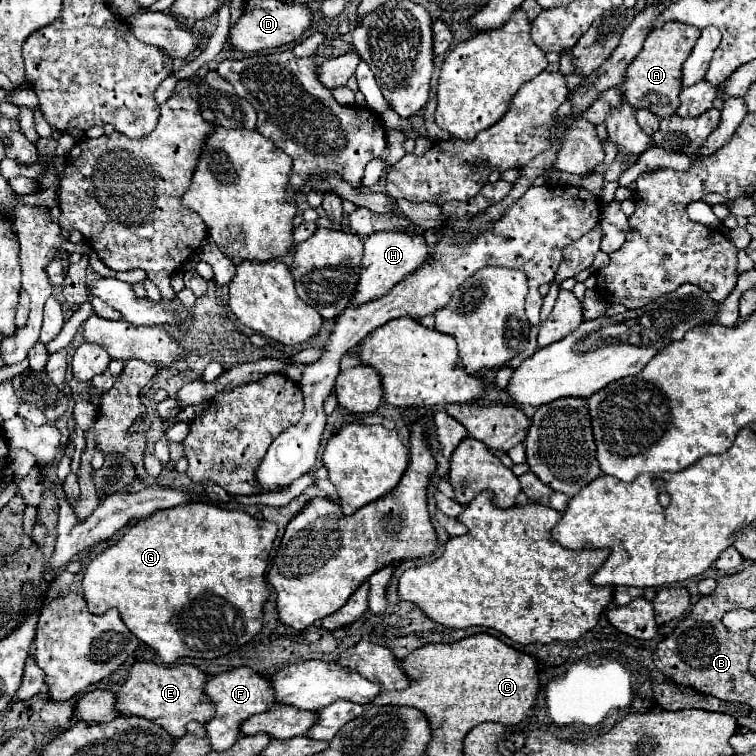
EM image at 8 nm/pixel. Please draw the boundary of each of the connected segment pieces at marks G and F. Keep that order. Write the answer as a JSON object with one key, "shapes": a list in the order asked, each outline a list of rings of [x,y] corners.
{"shapes":[[[[210,502],[163,509],[131,525],[119,543],[107,547],[87,565],[83,597],[95,615],[103,615],[109,607],[115,607],[129,631],[147,643],[165,663],[175,663],[181,657],[215,659],[245,645],[261,631],[261,609],[269,597],[265,569],[275,537],[275,523],[255,519],[245,511],[227,511]]],[[[237,667],[237,669],[211,677],[205,685],[205,693],[217,705],[217,715],[209,723],[205,723],[211,747],[215,751],[223,751],[223,749],[235,745],[237,739],[243,735],[241,733],[243,721],[249,719],[251,715],[263,713],[275,705],[275,691],[271,689],[271,683],[267,679],[263,679],[259,673],[255,673],[251,667]]]]}

